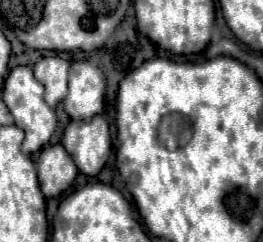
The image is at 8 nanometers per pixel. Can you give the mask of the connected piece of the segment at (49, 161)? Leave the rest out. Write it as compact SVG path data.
M60 143L46 145L40 151L38 181L40 181L42 193L48 199L58 197L64 191L68 191L70 185L74 183L76 175L78 175L78 169L76 169L72 157L68 157L68 153L64 153L64 147Z

